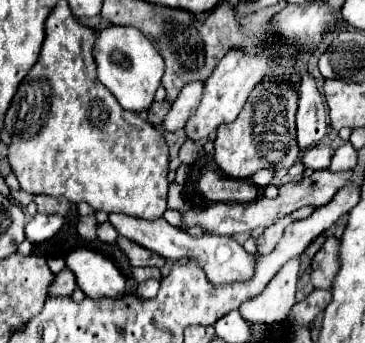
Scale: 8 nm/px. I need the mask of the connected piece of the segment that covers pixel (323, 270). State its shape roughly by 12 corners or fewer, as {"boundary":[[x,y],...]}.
{"boundary":[[328,237],[312,259],[314,287],[328,289],[340,271],[340,239]]}

